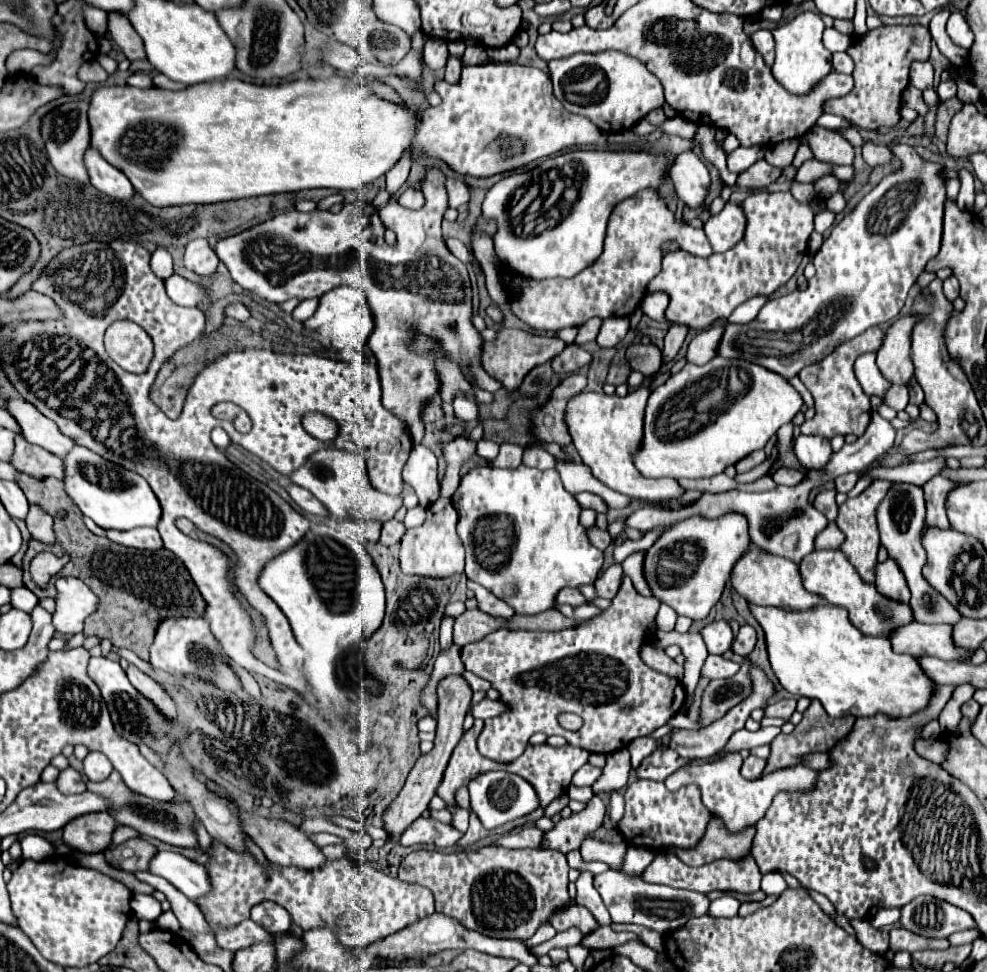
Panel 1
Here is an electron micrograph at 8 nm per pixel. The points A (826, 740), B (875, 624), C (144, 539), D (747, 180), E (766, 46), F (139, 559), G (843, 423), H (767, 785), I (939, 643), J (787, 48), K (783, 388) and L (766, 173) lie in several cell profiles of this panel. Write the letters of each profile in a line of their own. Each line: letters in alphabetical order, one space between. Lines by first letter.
A
B
C
D L
E
F
G
H
I
J
K

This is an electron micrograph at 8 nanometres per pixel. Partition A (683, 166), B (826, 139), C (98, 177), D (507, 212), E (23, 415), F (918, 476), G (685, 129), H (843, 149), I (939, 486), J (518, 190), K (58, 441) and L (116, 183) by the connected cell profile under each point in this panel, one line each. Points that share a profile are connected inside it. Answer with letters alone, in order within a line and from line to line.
A
B H
C L
D J
E K
F
G
I

